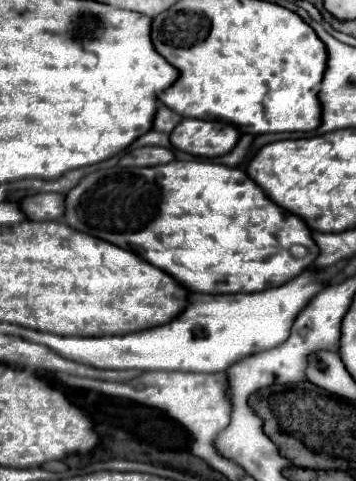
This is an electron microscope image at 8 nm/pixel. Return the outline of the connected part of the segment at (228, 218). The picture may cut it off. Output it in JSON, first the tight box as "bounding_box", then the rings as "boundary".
{"bounding_box":[63,161,319,293],"boundary":[[[171,161],[169,165],[133,167],[133,169],[113,167],[113,169],[101,169],[101,171],[89,173],[87,177],[83,177],[79,181],[77,187],[73,187],[67,193],[63,221],[73,229],[79,229],[83,233],[101,237],[101,239],[105,239],[113,245],[123,247],[123,249],[131,249],[133,253],[143,257],[147,263],[151,263],[151,265],[159,267],[161,271],[169,273],[173,279],[177,279],[183,287],[187,287],[193,293],[255,293],[255,291],[261,291],[261,289],[271,289],[271,287],[283,285],[285,281],[289,281],[289,279],[297,277],[299,273],[303,273],[309,265],[313,265],[313,261],[319,255],[319,247],[313,241],[313,231],[309,229],[309,225],[305,221],[301,221],[301,217],[297,217],[295,213],[283,209],[273,199],[269,199],[267,193],[243,169],[227,167],[227,165],[219,165],[219,163],[209,163],[209,161]]]}

